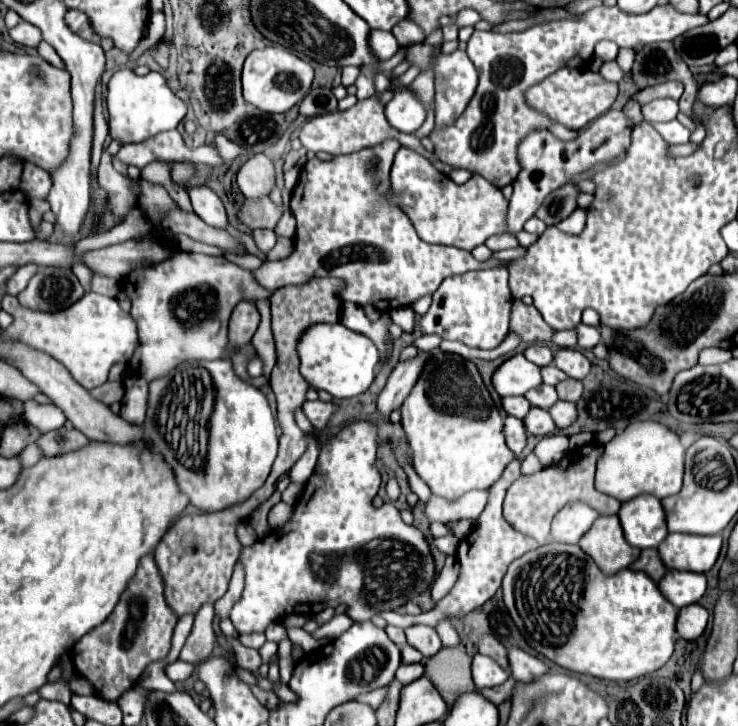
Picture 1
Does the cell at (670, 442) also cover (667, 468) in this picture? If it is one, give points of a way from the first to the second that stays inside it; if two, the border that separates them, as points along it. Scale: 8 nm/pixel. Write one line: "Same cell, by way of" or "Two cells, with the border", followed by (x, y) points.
Same cell, by way of (672, 455)

